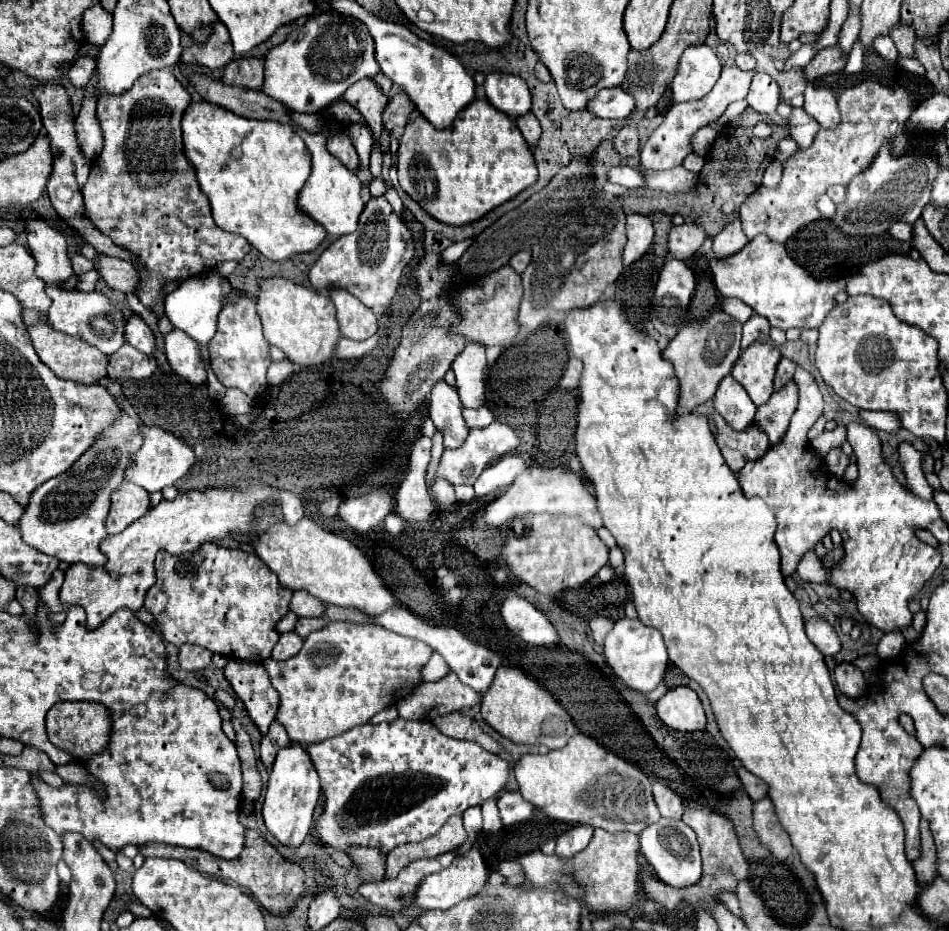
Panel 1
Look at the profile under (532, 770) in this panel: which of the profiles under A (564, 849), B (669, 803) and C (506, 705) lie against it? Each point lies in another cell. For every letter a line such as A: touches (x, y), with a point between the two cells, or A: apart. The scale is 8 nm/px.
A: touches (581, 824)
B: touches (654, 801)
C: touches (562, 744)

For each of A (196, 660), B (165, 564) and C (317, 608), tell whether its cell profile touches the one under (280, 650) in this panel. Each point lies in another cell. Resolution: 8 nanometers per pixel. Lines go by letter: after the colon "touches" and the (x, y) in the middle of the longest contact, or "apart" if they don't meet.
A: apart
B: touches (274, 646)
C: apart

